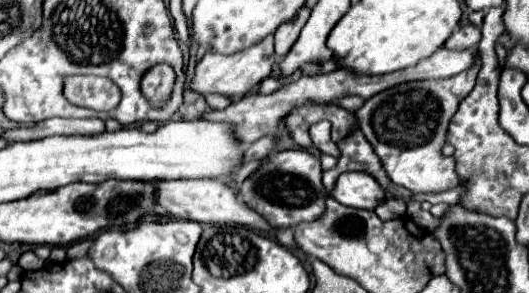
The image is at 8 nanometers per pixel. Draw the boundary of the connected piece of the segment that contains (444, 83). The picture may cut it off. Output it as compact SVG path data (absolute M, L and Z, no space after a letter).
M481 59L453 77L407 81L389 87L375 97L369 97L355 113L359 129L379 155L389 179L411 193L441 193L455 189L459 179L455 175L455 159L443 157L441 149L447 141L447 127L463 97L471 93L481 69Z

